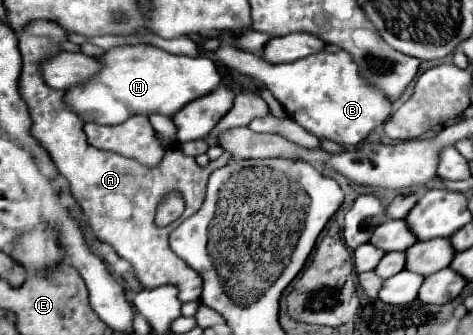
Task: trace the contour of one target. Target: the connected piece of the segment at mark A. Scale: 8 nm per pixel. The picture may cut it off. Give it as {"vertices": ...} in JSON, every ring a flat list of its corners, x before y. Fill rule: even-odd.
{"vertices":[[29,21,25,31,19,37,19,51,23,55,23,73,19,81,21,95,29,105,29,113,33,119,31,133,33,137,49,151,57,171,69,181,71,193,87,215,87,223,95,237,103,243,109,243,119,257,127,259,133,265,135,277,143,289,153,289,161,285,179,287,179,299,183,303,199,299,203,291,203,279,197,271,193,271,183,259,179,259,169,247,169,233,177,223,185,221,193,213,199,211,205,199,205,185,211,171,221,169,233,161,233,155,221,155,211,161,207,167,199,167,193,157,181,153,177,145,169,145,161,141,167,149,163,161,155,169,147,169,133,159,125,159,111,151,101,151,91,147,83,133,83,121,63,103,63,91,49,89,39,77,39,61,47,55,59,51,59,41,65,39,65,31,53,21],[169,191,181,191,185,197,183,215,167,225,157,227,153,217,161,197]]}

